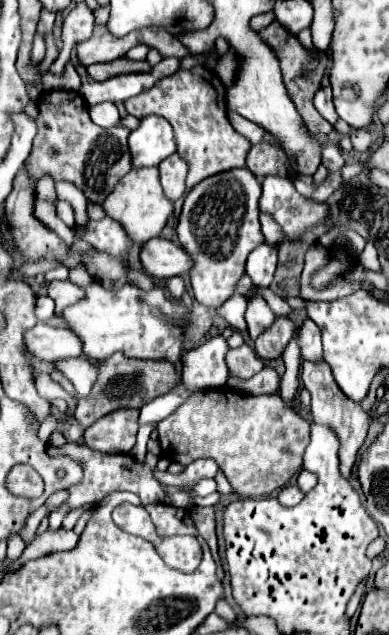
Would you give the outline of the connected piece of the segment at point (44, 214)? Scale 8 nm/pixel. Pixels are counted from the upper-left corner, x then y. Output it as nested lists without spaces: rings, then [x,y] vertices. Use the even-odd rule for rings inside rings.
[[[36,201],[34,205],[34,215],[36,219],[40,219],[40,223],[44,227],[48,227],[50,231],[54,231],[66,247],[72,247],[74,245],[74,233],[56,217],[56,211],[54,211],[54,205],[52,203],[44,203],[44,201]]]

